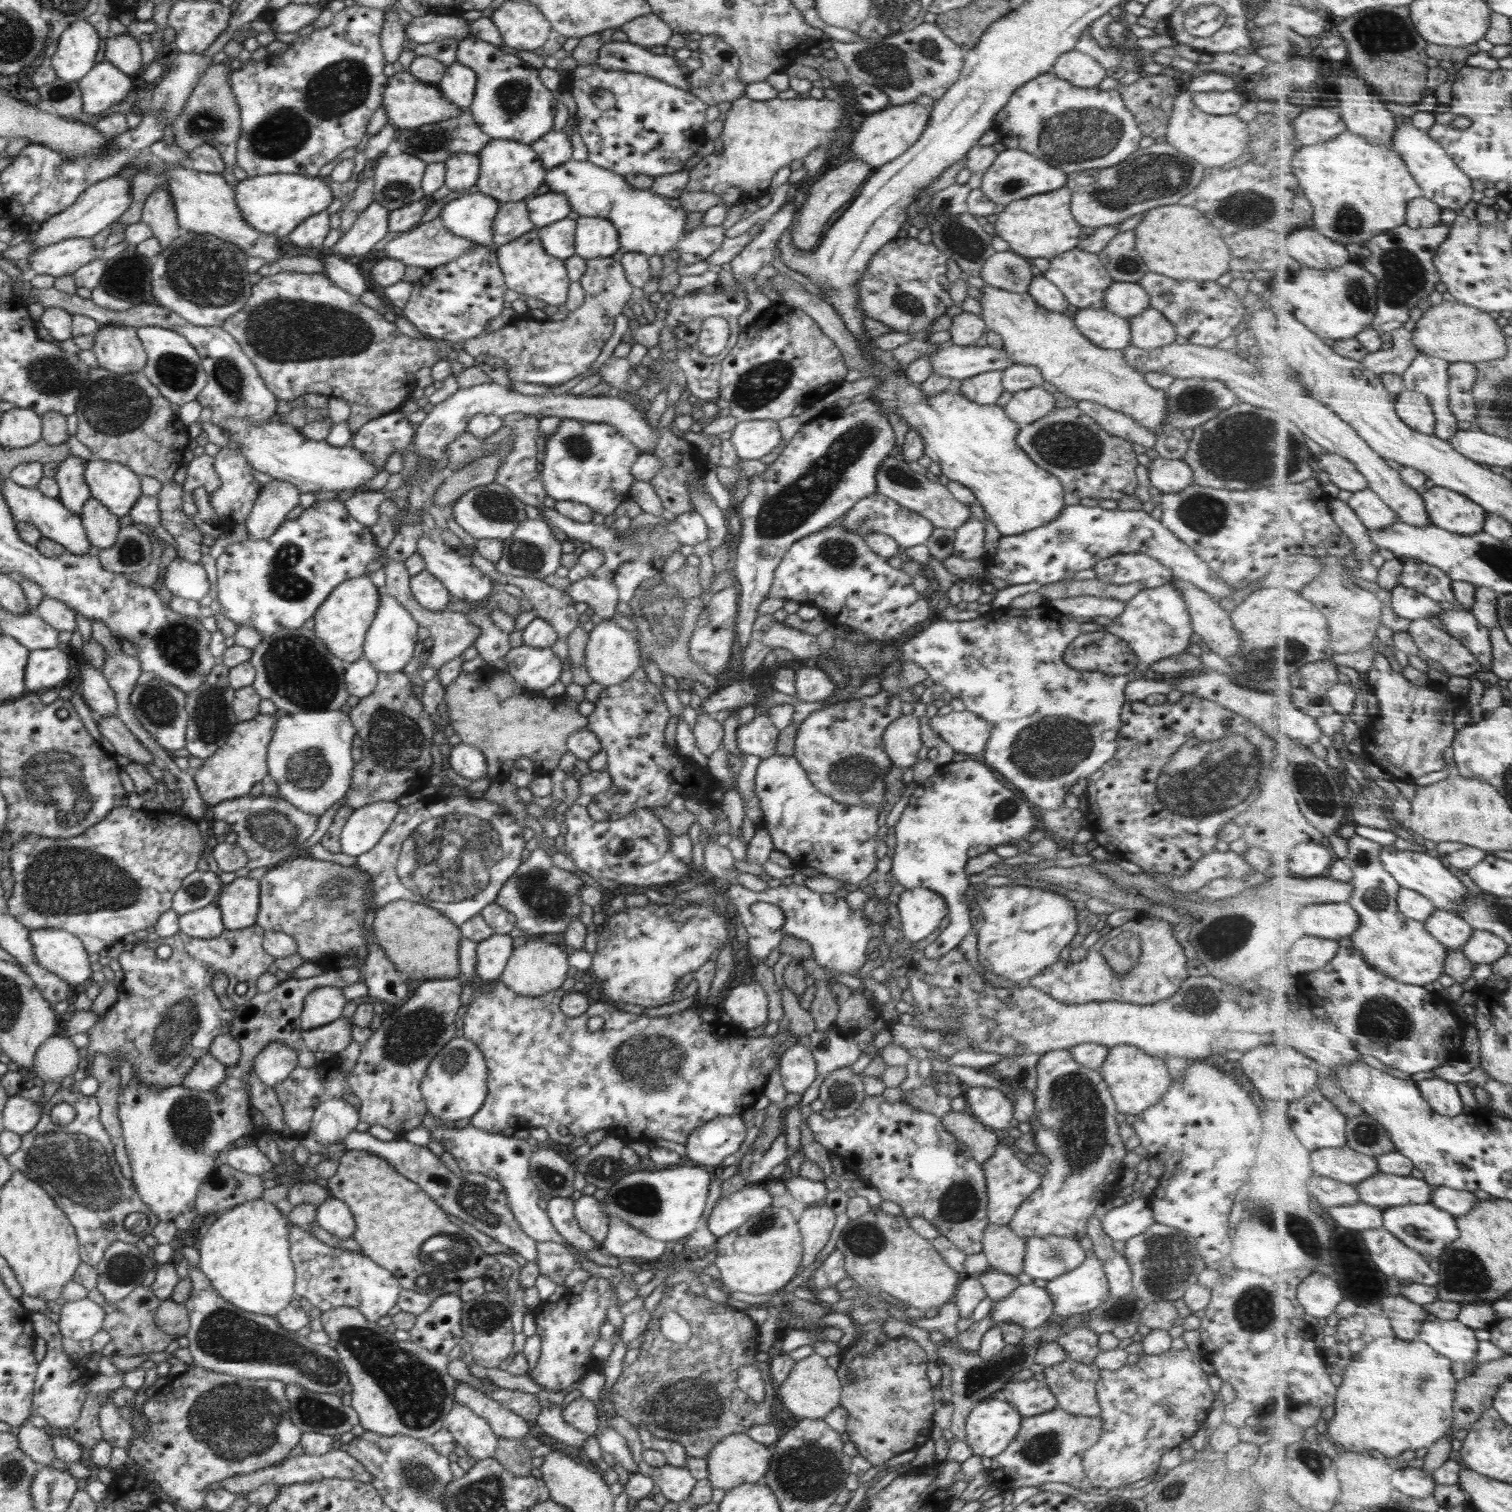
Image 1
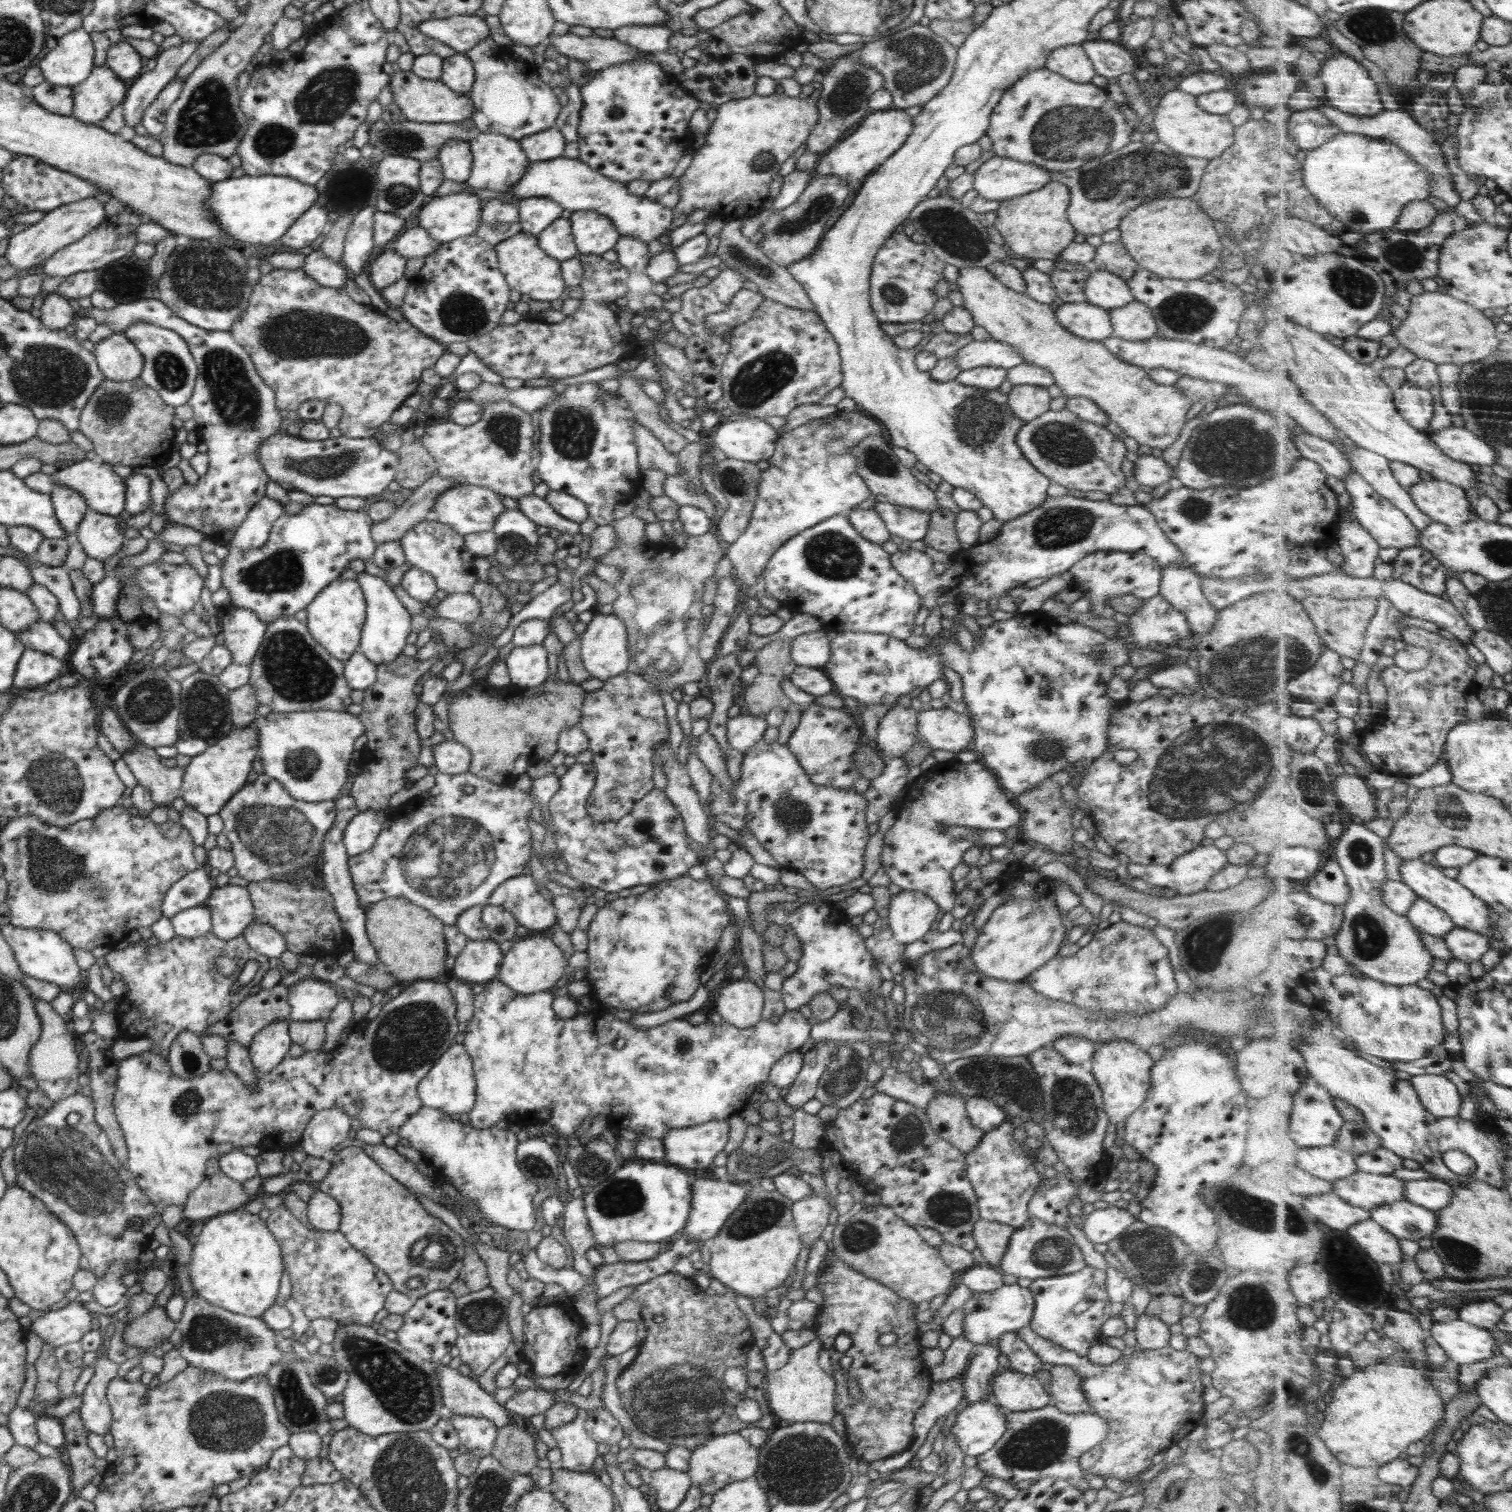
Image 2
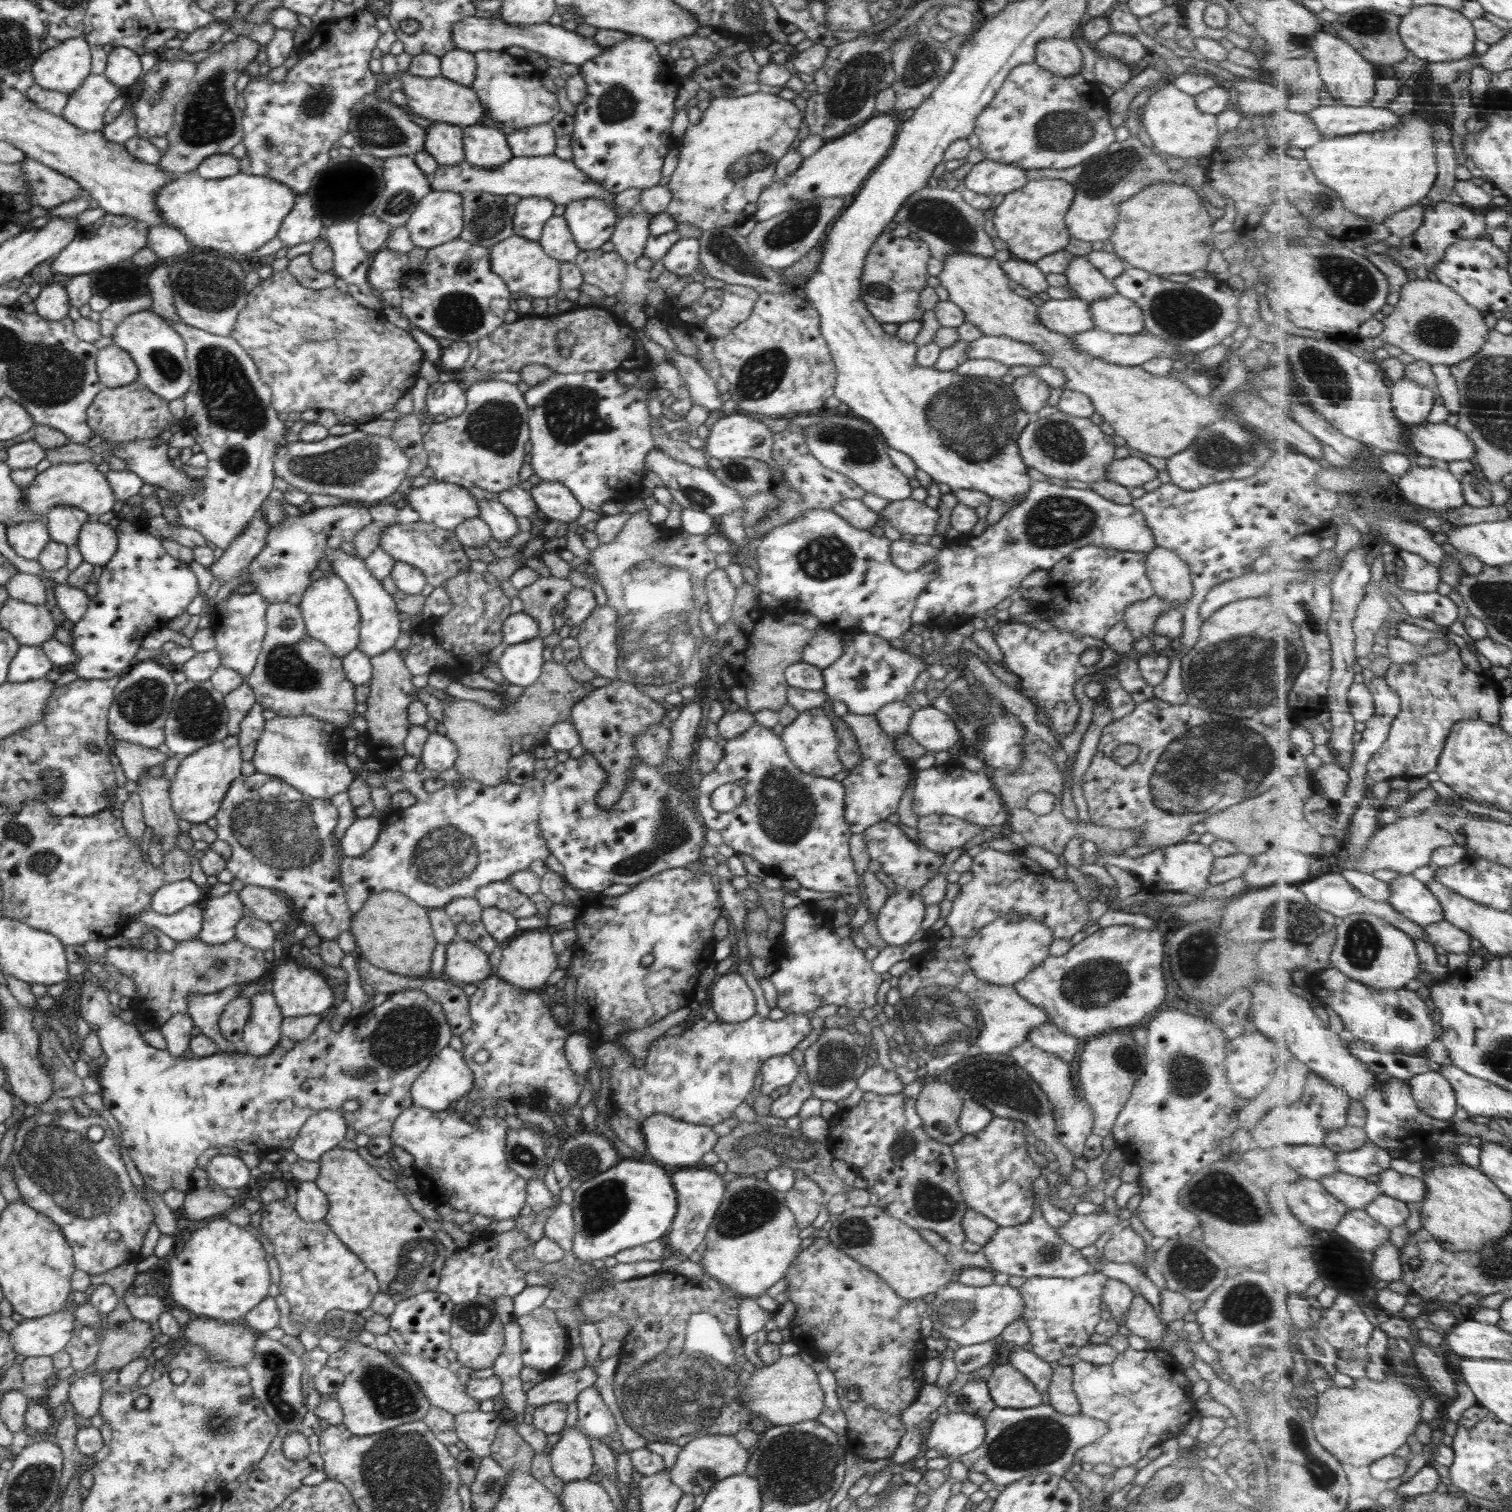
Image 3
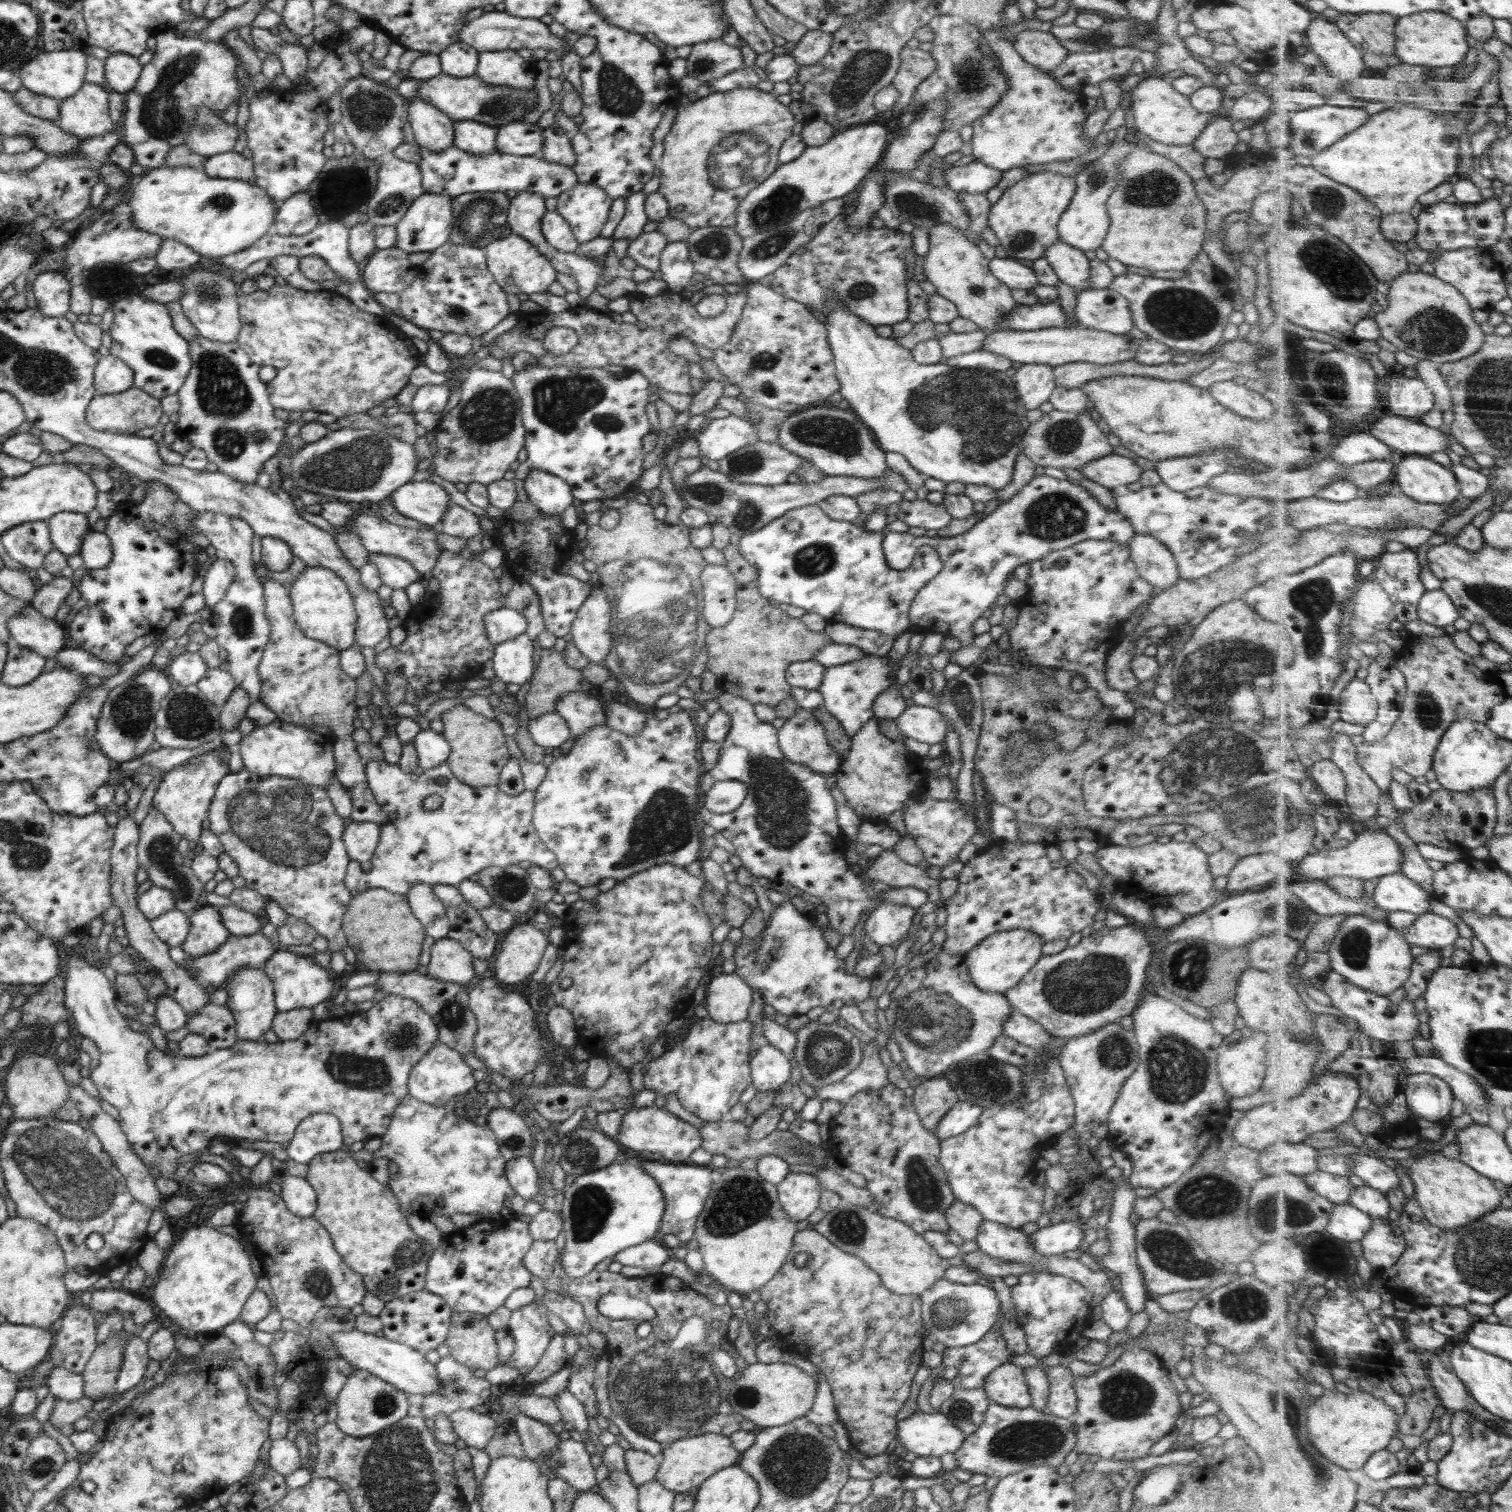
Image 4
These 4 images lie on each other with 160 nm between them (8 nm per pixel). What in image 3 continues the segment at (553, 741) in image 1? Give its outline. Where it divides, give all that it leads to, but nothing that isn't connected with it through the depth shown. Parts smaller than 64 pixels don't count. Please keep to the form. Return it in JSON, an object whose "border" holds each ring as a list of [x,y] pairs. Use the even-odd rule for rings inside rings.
{"border":[[[553,660],[544,662],[542,666],[540,681],[524,687],[522,695],[516,703],[505,701],[506,711],[496,713],[490,708],[486,708],[479,703],[469,700],[455,700],[444,705],[442,722],[446,727],[446,737],[454,742],[458,748],[459,756],[455,760],[453,767],[464,776],[464,779],[477,780],[486,786],[502,784],[508,778],[508,762],[512,757],[511,746],[516,742],[521,742],[525,735],[532,735],[540,741],[540,745],[548,744],[548,729],[557,722],[570,721],[571,708],[584,695],[587,695],[593,688],[590,682],[578,682],[568,676],[566,668]]]}

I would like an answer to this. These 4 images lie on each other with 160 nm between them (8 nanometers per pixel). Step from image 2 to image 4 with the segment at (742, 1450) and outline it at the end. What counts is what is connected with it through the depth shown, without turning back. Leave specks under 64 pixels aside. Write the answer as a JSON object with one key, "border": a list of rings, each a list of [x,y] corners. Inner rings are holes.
{"border":[[[706,1433],[669,1443],[661,1450],[659,1458],[660,1466],[655,1480],[671,1491],[681,1493],[699,1487],[706,1478],[721,1471],[722,1468],[736,1465],[741,1458],[741,1452],[733,1447],[728,1436]]]}

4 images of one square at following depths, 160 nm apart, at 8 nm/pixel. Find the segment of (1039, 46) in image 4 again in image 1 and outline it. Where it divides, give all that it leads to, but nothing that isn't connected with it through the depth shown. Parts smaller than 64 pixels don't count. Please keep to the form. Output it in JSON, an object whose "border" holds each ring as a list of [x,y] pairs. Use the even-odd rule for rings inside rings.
{"border":[[[1076,49],[1058,56],[1050,72],[1080,88],[1096,88],[1106,76],[1106,68]]]}

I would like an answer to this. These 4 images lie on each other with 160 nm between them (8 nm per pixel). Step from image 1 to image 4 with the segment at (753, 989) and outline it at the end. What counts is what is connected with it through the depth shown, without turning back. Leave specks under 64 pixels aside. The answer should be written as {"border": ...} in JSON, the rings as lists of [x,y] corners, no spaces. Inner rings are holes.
{"border":[[[715,972],[707,984],[703,1005],[708,1016],[720,1024],[746,1019],[754,991],[735,972]]]}

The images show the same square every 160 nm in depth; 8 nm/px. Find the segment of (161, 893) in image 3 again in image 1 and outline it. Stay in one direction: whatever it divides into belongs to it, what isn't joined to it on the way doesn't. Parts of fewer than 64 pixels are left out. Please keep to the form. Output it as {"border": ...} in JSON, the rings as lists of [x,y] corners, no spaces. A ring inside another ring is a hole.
{"border":[[[196,869],[186,876],[181,888],[174,893],[171,909],[181,915],[204,908],[215,902],[222,886],[218,873]]]}

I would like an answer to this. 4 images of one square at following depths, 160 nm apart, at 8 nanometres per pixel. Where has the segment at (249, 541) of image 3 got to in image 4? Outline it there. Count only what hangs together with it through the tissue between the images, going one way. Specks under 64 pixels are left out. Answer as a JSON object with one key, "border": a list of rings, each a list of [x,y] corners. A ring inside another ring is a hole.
{"border":[[[215,560],[203,577],[203,605],[212,608],[224,599],[226,591],[234,580],[235,566],[229,560]]]}

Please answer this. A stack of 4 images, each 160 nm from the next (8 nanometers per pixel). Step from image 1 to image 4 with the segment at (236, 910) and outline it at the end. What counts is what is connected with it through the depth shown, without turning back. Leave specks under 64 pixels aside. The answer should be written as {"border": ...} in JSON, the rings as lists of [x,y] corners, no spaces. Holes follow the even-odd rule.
{"border":[[[203,903],[189,915],[190,930],[181,947],[189,956],[202,956],[222,946],[231,935],[219,913],[219,908]]]}

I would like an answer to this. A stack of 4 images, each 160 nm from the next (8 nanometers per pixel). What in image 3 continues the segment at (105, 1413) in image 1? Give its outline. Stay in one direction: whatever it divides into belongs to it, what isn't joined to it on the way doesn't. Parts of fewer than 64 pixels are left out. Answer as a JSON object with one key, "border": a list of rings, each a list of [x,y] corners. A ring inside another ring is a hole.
{"border":[[[86,1373],[84,1377],[74,1380],[69,1385],[68,1401],[73,1410],[83,1419],[90,1419],[99,1413],[99,1406],[104,1390],[102,1389],[102,1376]]]}

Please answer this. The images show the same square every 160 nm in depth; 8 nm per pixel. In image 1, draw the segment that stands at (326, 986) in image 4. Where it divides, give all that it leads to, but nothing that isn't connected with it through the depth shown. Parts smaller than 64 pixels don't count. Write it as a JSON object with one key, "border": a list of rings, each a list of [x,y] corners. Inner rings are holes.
{"border":[[[333,986],[315,988],[303,1000],[300,1015],[303,1030],[310,1030],[330,1024],[342,1017],[344,1005],[348,1002],[342,989]]]}

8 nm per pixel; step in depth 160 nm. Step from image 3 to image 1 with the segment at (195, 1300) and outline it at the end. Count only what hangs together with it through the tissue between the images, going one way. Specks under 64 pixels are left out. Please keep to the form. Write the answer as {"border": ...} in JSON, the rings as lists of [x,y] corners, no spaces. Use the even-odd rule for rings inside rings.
{"border":[[[262,1198],[248,1200],[226,1211],[212,1226],[200,1242],[199,1269],[208,1277],[217,1293],[236,1308],[246,1312],[274,1317],[290,1304],[296,1304],[295,1270],[290,1258],[290,1224],[287,1216],[276,1204]]]}

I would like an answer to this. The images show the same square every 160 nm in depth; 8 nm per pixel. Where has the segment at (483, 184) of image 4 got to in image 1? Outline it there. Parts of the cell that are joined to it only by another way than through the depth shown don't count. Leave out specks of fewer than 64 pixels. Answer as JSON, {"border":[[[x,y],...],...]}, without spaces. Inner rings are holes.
{"border":[[[570,160],[567,164],[560,164],[556,168],[547,170],[545,177],[544,185],[548,186],[548,190],[552,193],[566,196],[570,209],[577,212],[580,217],[608,219],[618,231],[619,243],[626,252],[638,252],[638,254],[648,257],[658,255],[661,258],[664,258],[664,255],[667,255],[669,252],[678,252],[679,258],[682,258],[684,262],[690,265],[706,261],[720,248],[720,245],[726,238],[724,235],[726,228],[721,225],[698,226],[689,230],[687,228],[688,212],[683,209],[678,199],[660,196],[657,193],[652,193],[649,189],[636,189],[626,183],[626,180],[621,175],[596,167],[590,162]]]}

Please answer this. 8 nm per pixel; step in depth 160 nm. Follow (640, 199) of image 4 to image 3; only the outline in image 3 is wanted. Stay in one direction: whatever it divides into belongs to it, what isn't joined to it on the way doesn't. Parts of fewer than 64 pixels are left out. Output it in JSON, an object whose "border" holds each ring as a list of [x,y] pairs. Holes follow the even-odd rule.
{"border":[[[640,207],[636,212],[618,218],[610,242],[615,246],[615,252],[626,264],[635,264],[638,258],[644,256],[644,247],[651,234],[649,220],[651,216]]]}

